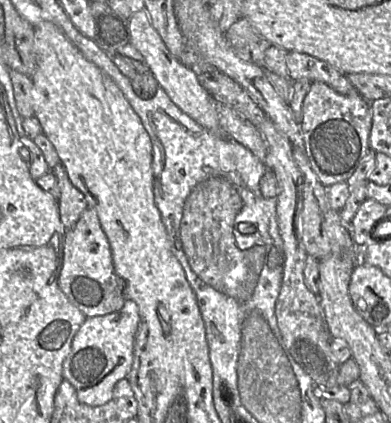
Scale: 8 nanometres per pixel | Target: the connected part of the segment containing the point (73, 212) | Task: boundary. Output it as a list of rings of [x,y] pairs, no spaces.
[[[61,163],[55,165],[50,172],[56,176],[60,188],[58,208],[61,222],[66,230],[71,229],[88,208],[88,202],[84,194],[71,183]]]

